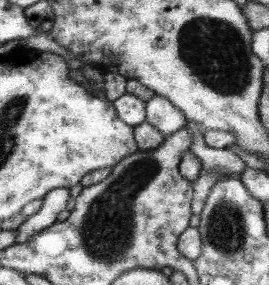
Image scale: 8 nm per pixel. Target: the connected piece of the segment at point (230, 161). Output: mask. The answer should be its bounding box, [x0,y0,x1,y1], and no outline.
[186,122,244,201]

